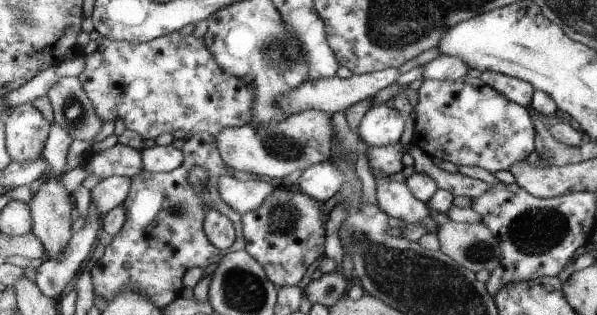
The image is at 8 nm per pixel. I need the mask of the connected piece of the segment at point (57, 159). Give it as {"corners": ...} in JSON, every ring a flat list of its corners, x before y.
{"corners":[[56,122,44,151,44,155,49,159,52,169,43,178,42,182,51,179,51,177,55,177,55,175,63,176,65,174,63,169,65,169,65,165,67,165,69,147,74,140,75,137]]}

